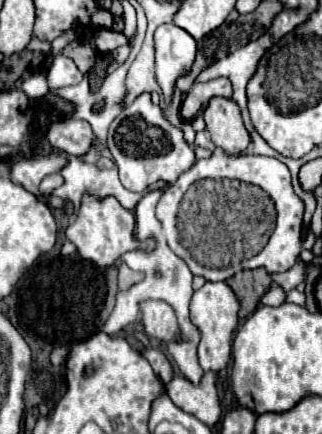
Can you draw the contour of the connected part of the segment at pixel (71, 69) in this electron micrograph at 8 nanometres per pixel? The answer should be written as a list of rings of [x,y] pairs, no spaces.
[[[67,56],[55,58],[53,66],[47,72],[47,82],[49,82],[51,90],[65,88],[65,86],[75,86],[81,80],[83,80],[83,74],[75,66],[75,62],[71,58],[67,58]]]

